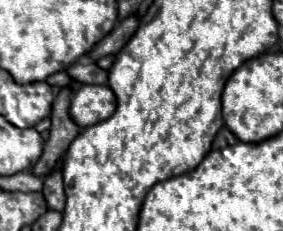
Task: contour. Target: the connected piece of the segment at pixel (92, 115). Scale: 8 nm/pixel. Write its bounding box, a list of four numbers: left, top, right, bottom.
[71,84,117,128]

